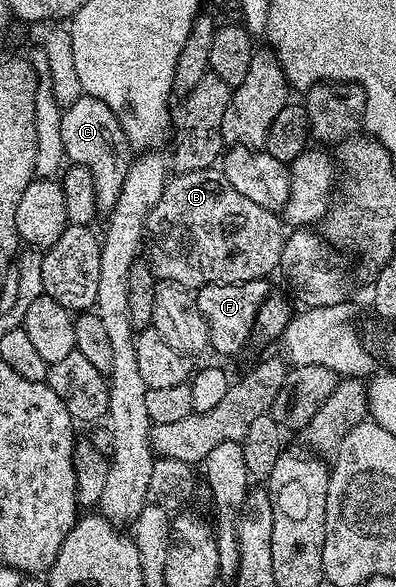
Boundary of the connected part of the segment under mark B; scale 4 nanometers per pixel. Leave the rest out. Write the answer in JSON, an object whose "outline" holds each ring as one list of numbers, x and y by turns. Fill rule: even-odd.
{"outline":[[207,167,194,173,176,173,169,178,168,183,164,186,162,197,158,197,158,205,154,205,154,209,150,209,148,214,146,262,152,268,157,280,166,283,177,283,189,289,199,289,206,285,218,285,219,283,245,283,246,281,271,276,271,271,275,272,279,268,285,238,286,227,277,212,267,211,261,205,256,205,253,201,250,201,249,198,242,197,238,190,231,187,222,170]]}

